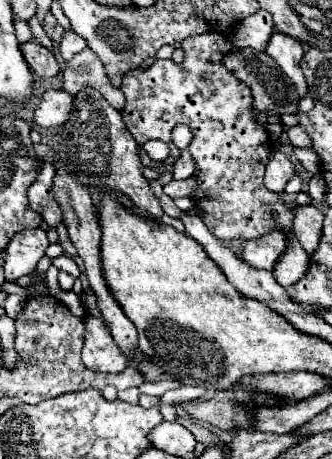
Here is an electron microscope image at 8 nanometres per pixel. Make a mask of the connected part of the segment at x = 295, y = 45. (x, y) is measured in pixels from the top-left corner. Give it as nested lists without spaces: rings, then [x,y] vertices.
[[[272,32],[268,46],[266,46],[266,54],[270,58],[276,60],[276,64],[292,78],[292,82],[296,84],[300,96],[304,96],[308,92],[306,88],[306,80],[304,74],[300,72],[300,60],[304,56],[304,46],[302,42],[294,40],[292,36],[280,34],[280,32]]]

